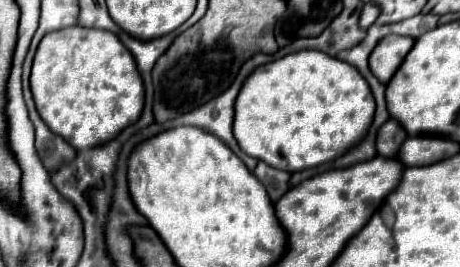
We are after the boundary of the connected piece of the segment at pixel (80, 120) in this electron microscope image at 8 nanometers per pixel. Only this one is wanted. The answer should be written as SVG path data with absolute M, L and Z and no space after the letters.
M79 25L45 35L37 47L31 71L31 91L41 119L77 151L113 139L121 129L139 119L143 109L143 81L133 55L111 31L85 29Z

